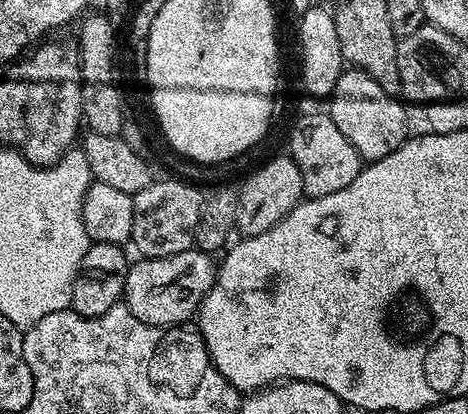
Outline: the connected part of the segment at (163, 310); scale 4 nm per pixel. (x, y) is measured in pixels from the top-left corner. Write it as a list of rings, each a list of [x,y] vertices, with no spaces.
[[[200,250],[180,252],[167,258],[141,258],[130,263],[125,273],[123,303],[139,322],[147,322],[152,328],[171,328],[184,325],[196,317],[203,298],[217,281],[218,265],[210,253]]]

